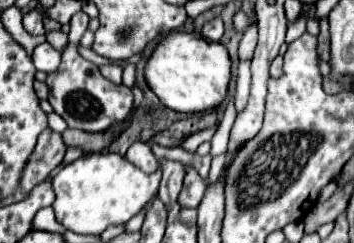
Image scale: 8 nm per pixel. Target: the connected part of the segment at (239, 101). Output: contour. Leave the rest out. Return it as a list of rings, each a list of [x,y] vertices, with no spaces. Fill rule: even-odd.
[[[241,61],[238,66],[238,80],[234,101],[237,113],[245,108],[249,99],[251,84],[250,65],[251,61]]]

